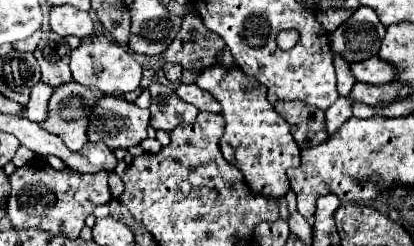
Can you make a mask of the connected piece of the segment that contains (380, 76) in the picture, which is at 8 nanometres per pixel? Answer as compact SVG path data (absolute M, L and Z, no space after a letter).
M370 57L360 63L352 63L350 71L356 77L356 81L366 85L372 85L372 83L384 85L392 79L392 67L388 67L388 63L380 63L380 59L376 57Z

